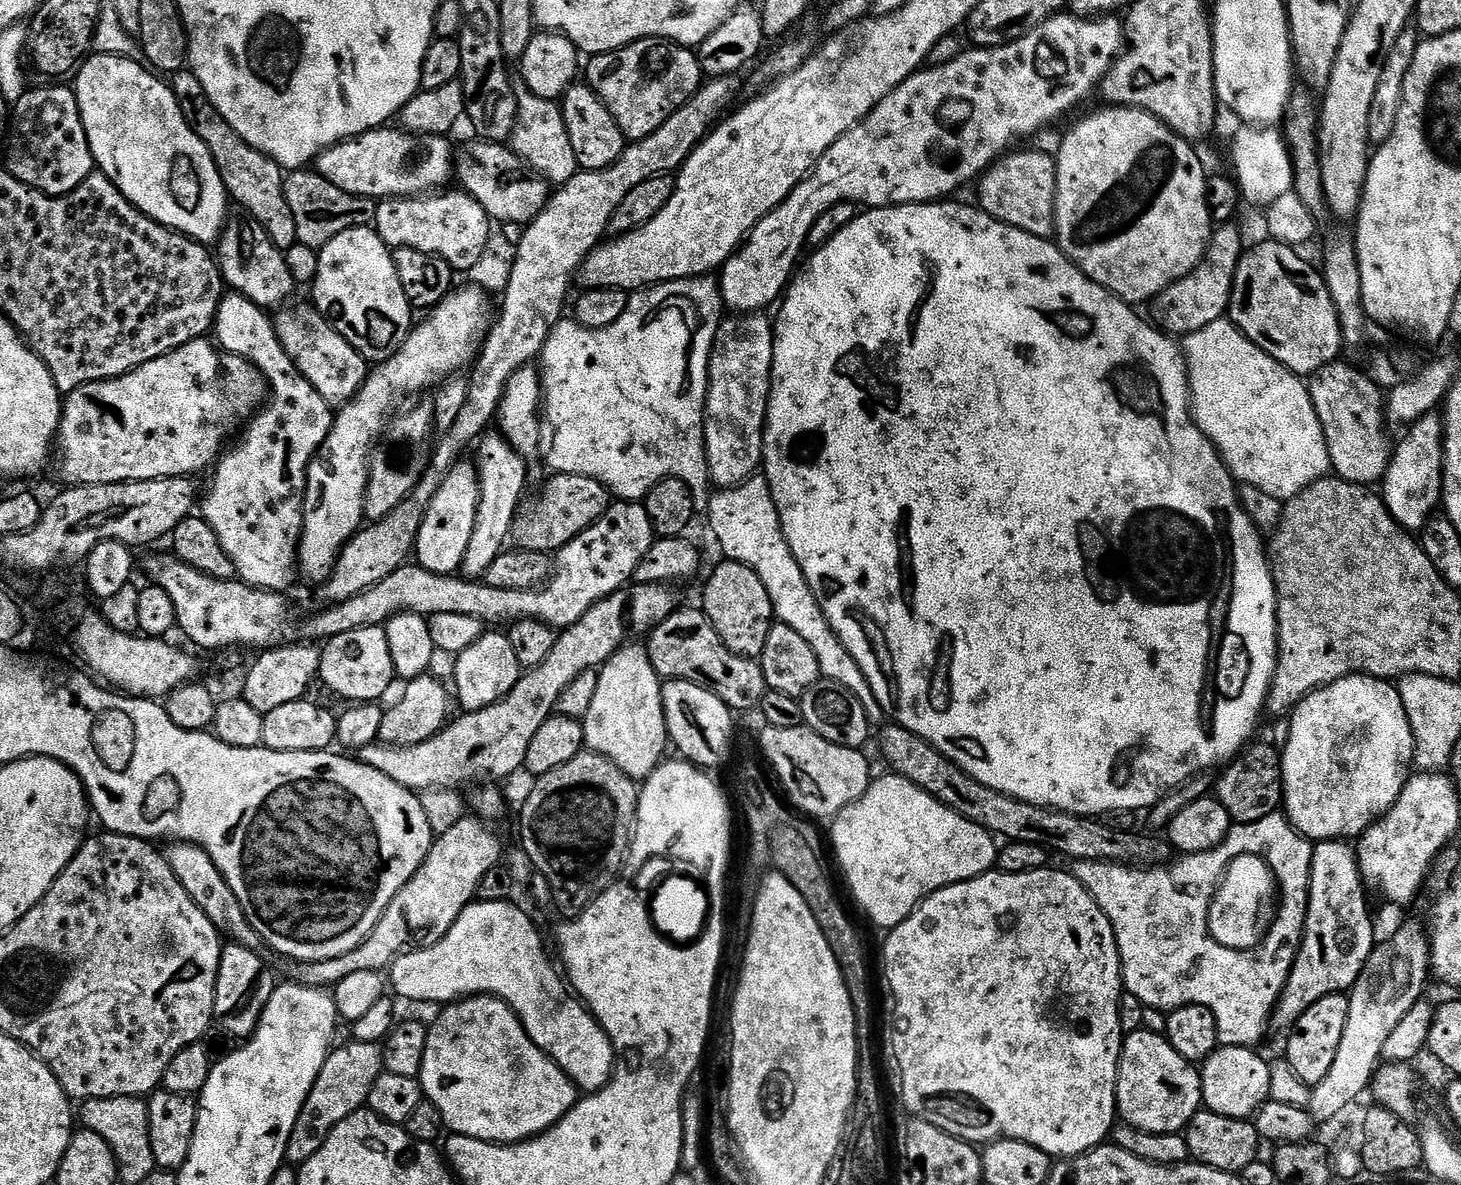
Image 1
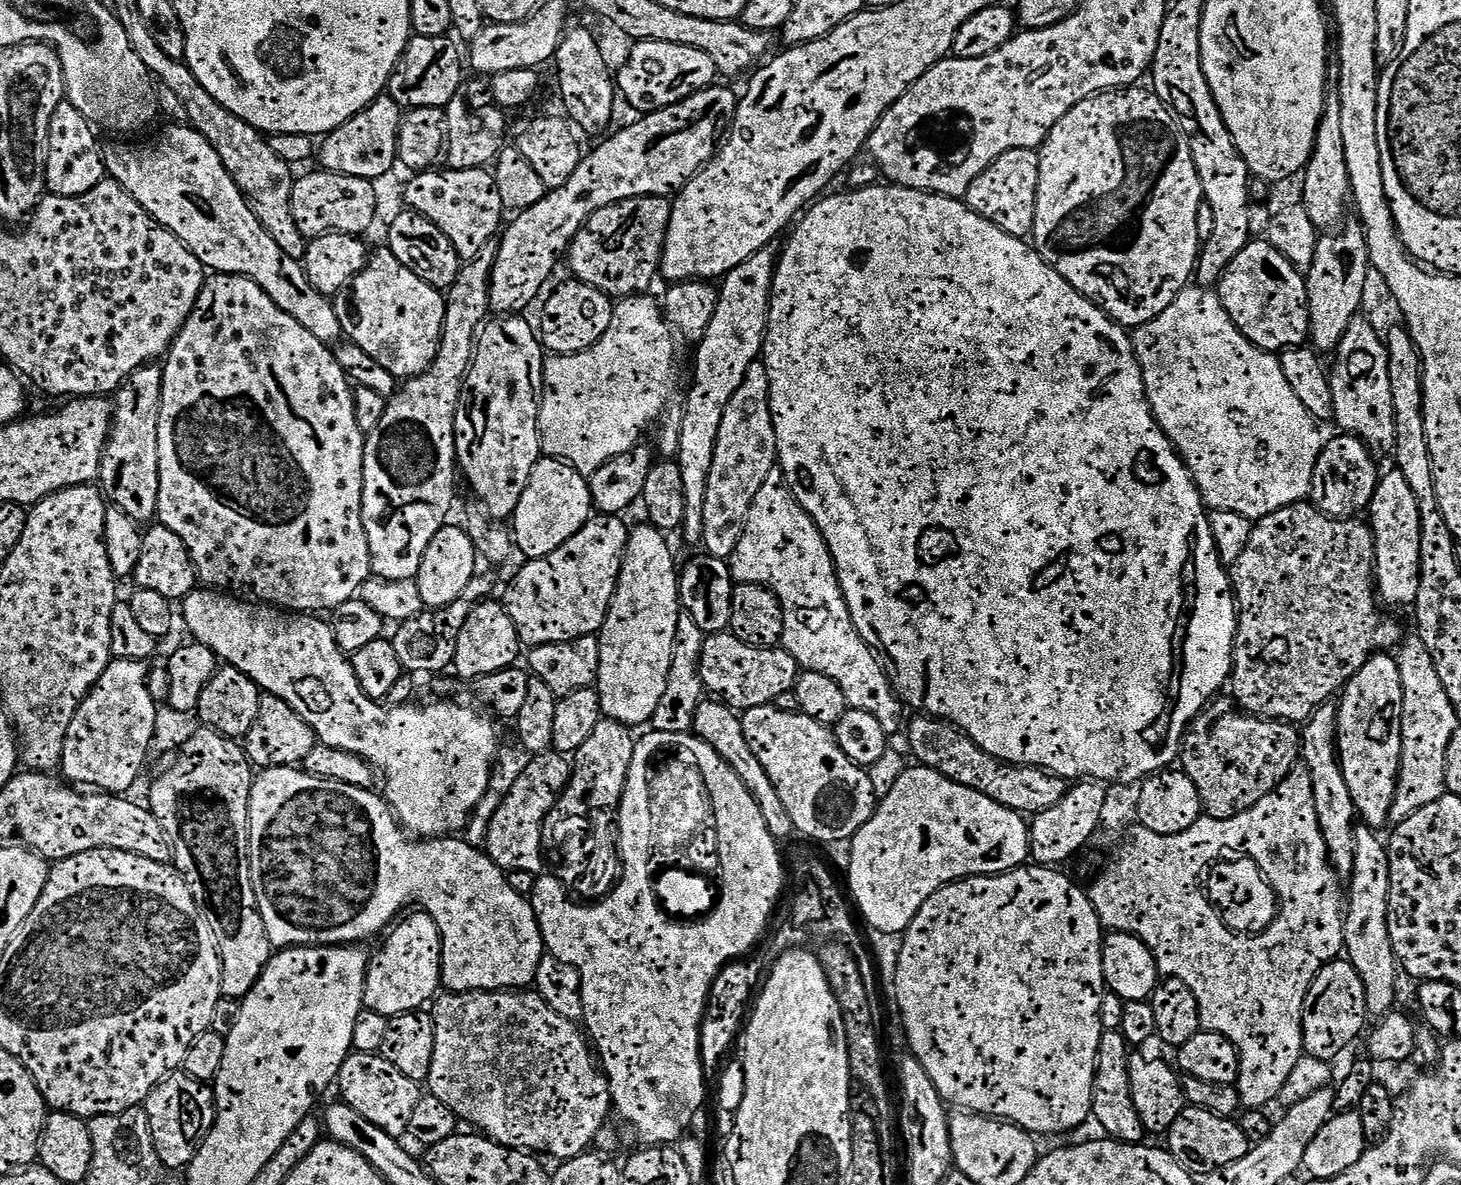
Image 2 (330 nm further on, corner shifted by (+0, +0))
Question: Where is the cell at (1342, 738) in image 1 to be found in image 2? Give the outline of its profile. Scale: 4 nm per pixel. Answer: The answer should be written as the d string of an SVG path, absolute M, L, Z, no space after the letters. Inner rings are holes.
M1395 655L1370 657L1366 666L1362 666L1352 681L1344 685L1336 713L1336 748L1340 751L1342 774L1346 778L1346 786L1350 786L1350 798L1354 798L1357 817L1367 827L1383 829L1383 824L1389 823L1388 815L1394 802L1402 758L1402 674L1398 674Z

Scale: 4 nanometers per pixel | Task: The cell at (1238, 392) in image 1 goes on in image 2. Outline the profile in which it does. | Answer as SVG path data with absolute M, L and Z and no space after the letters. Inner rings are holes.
M1199 286L1184 288L1178 294L1178 298L1174 298L1174 302L1170 302L1170 306L1166 306L1166 310L1162 310L1162 314L1158 314L1150 322L1146 322L1142 327L1135 329L1131 333L1131 337L1142 370L1144 393L1150 402L1154 418L1166 434L1166 438L1170 438L1177 454L1184 459L1184 465L1188 467L1188 473L1192 475L1192 480L1196 483L1200 497L1209 509L1234 510L1234 514L1242 514L1255 522L1264 516L1282 510L1286 506L1309 499L1312 491L1312 479L1314 478L1314 466L1318 462L1322 447L1322 439L1320 440L1321 425L1312 417L1310 410L1306 410L1306 406L1302 406L1302 401L1294 395L1294 390L1290 390L1290 382L1286 382L1286 374L1282 374L1279 355L1254 346L1254 342L1247 340L1238 330L1238 326L1234 326L1230 314L1226 314L1226 306L1220 300L1219 291Z

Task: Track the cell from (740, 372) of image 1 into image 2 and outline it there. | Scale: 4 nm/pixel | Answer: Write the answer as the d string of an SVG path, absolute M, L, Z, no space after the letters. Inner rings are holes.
M753 366L746 370L742 386L738 386L734 398L730 398L726 414L722 414L722 426L714 446L714 466L710 466L710 478L706 482L706 506L702 510L702 548L707 555L731 561L738 538L742 538L750 506L758 490L762 490L762 482L770 478L770 470L777 464L776 435L770 410L770 378L763 366Z

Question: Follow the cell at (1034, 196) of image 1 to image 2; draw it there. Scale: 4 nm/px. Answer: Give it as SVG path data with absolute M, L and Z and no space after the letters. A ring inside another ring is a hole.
M1019 148L1002 154L970 186L966 203L974 214L986 218L986 222L994 222L998 230L1006 230L1006 234L1021 238L1031 237L1034 226L1034 210L1038 202L1038 170L1040 169L1040 153L1034 148Z

